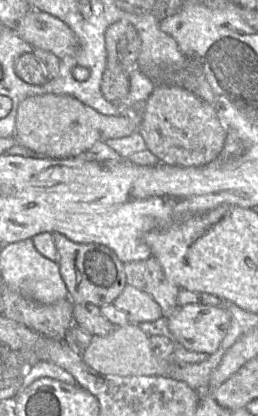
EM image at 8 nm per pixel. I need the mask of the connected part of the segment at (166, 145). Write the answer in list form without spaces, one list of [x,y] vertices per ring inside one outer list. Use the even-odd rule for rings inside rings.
[[[158,85],[154,88],[144,102],[137,132],[143,138],[146,149],[161,163],[171,166],[207,165],[219,156],[225,143],[225,131],[214,106],[174,85]]]

